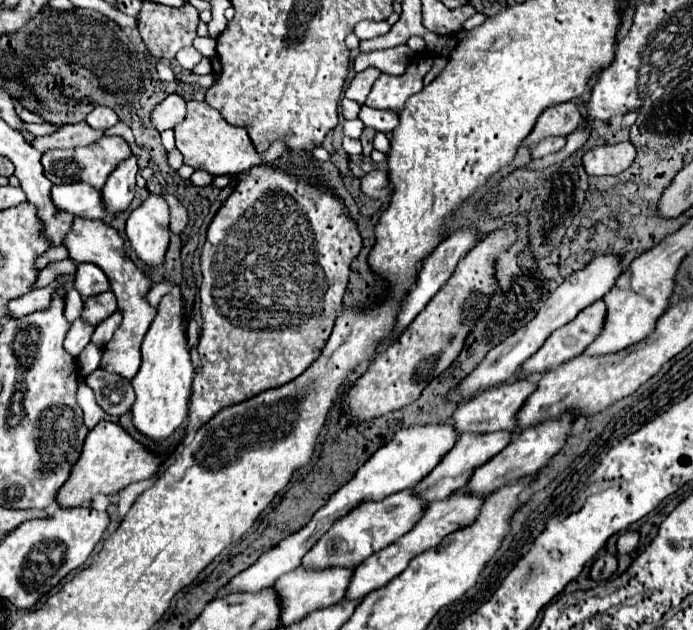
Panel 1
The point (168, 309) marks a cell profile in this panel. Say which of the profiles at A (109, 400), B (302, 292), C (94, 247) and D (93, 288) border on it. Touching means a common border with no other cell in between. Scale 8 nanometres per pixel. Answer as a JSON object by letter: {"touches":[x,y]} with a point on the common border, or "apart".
{"A":{"touches":[134,394]},"B":{"touches":[189,400]},"C":{"touches":[142,343]},"D":"apart"}

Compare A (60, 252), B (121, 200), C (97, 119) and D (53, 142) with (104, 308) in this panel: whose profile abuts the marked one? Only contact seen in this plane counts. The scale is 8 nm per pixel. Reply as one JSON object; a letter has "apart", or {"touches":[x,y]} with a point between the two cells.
{"A":"apart","B":"apart","C":"apart","D":"apart"}

